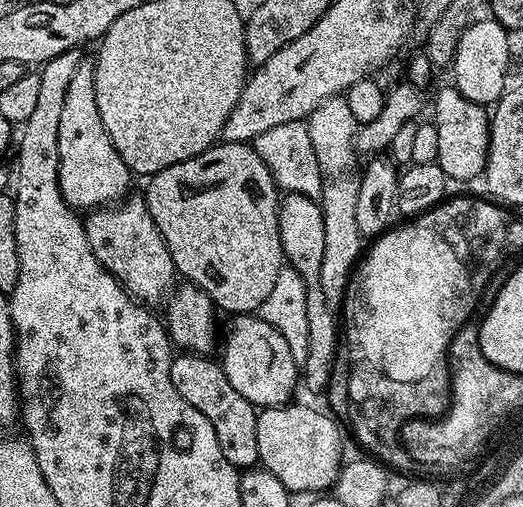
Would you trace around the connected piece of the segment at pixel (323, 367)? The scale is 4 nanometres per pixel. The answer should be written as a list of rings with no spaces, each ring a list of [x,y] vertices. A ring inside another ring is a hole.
[[[285,195],[280,201],[280,237],[285,261],[301,275],[302,282],[308,289],[306,313],[309,326],[309,353],[306,356],[306,362],[302,365],[302,380],[312,396],[320,396],[320,399],[324,400],[328,397],[328,379],[338,351],[338,345],[336,345],[338,316],[337,313],[336,316],[332,313],[333,305],[326,302],[324,289],[320,287],[322,250],[326,250],[326,230],[319,203],[306,196]]]

